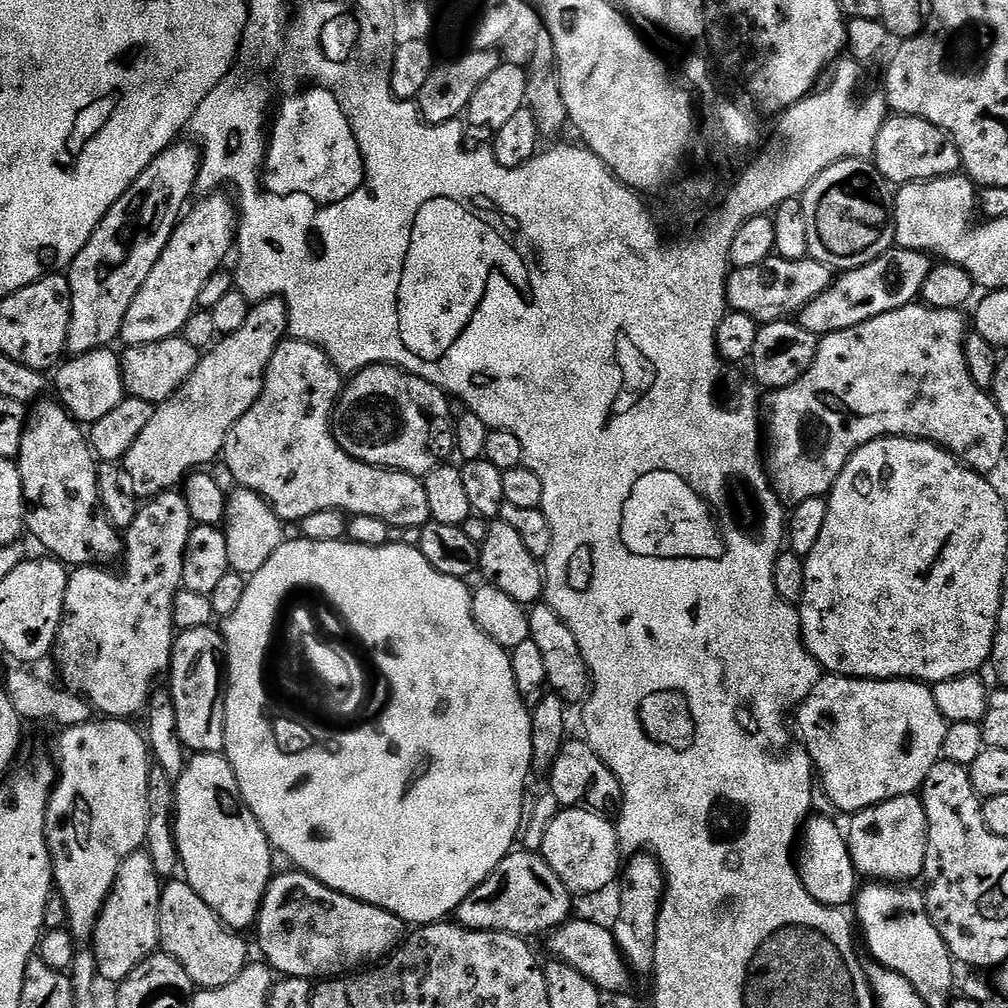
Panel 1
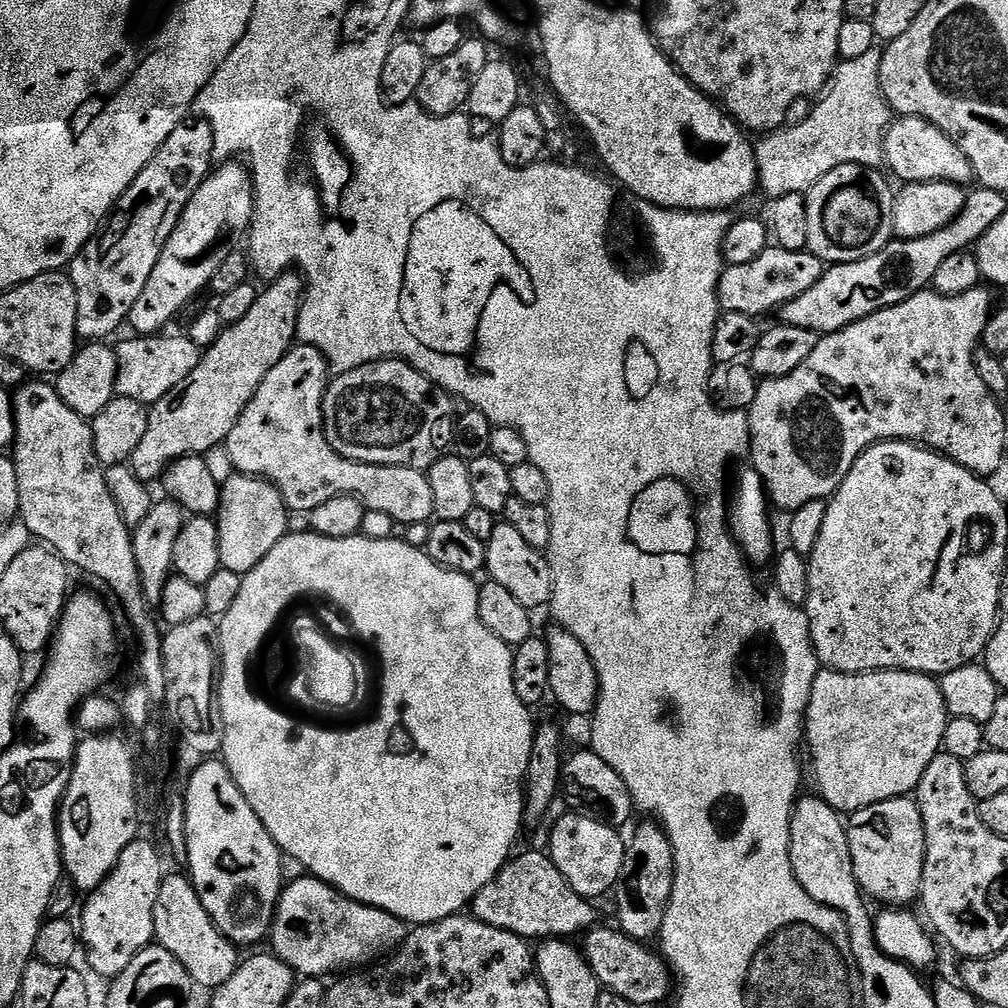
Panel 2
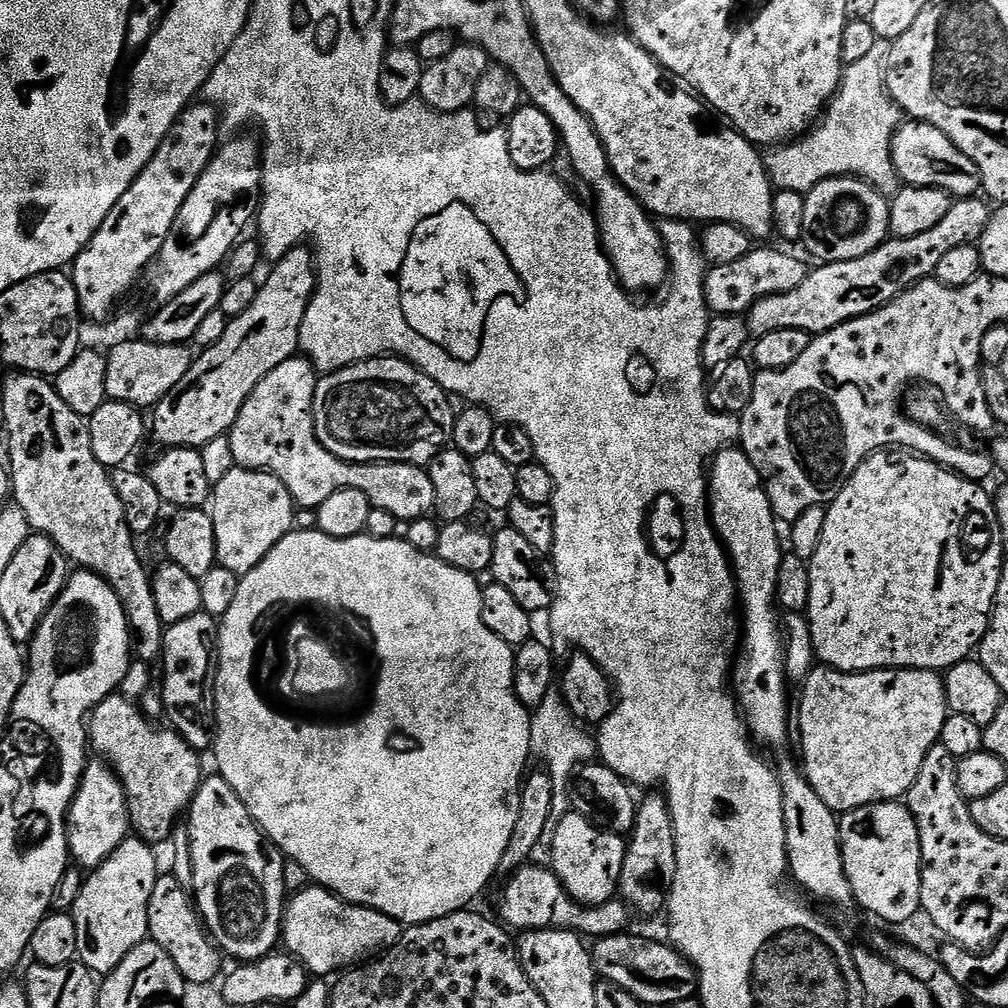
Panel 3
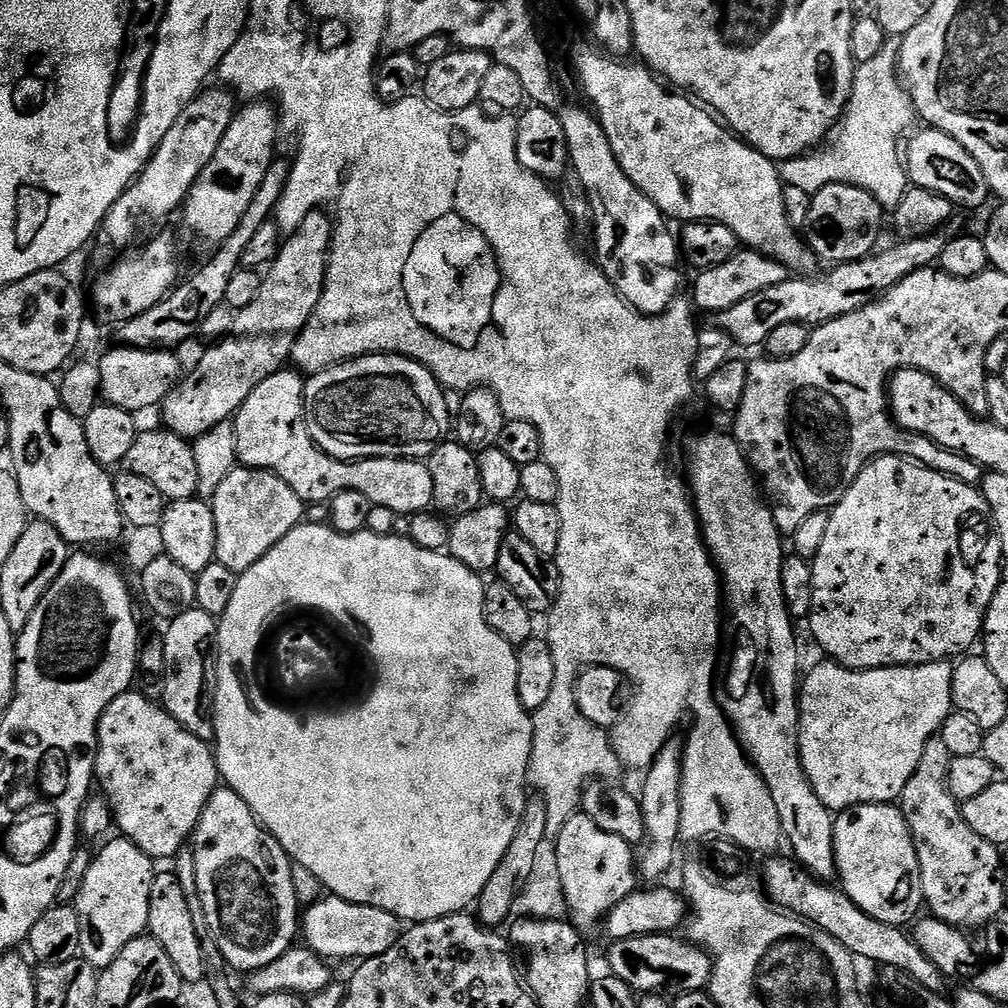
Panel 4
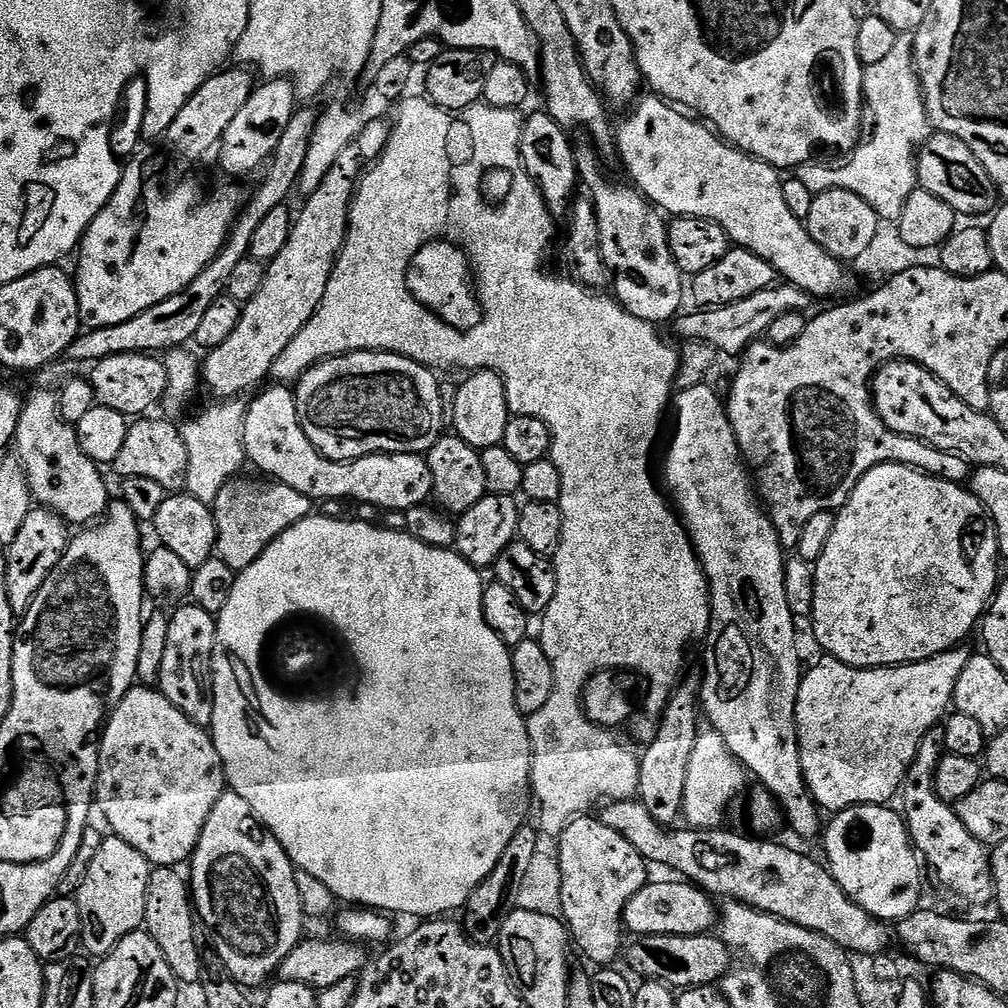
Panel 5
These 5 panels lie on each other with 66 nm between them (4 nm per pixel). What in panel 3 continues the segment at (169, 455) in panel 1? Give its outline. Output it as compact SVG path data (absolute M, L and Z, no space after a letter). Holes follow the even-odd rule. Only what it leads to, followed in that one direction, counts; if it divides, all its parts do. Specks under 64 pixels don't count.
M307 247L292 248L286 255L275 261L272 273L265 278L256 289L254 302L250 302L247 310L242 314L231 317L226 326L226 334L214 342L214 346L203 349L193 359L190 370L162 398L154 405L154 411L150 416L150 436L164 448L195 448L203 450L207 444L214 442L219 436L227 436L231 432L242 406L254 394L254 386L275 370L282 366L291 356L297 355L300 347L300 331L302 330L302 318L306 318L306 310L312 301L312 294L316 290L316 262L313 253Z

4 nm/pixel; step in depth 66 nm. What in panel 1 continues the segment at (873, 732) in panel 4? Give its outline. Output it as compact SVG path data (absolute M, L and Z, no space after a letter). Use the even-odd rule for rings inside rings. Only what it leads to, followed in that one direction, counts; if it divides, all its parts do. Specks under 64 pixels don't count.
M828 674L821 678L810 690L803 704L799 705L800 712L800 736L803 747L808 749L808 756L812 759L815 771L818 773L818 780L824 783L824 792L828 795L828 800L836 808L841 808L847 814L855 814L864 808L873 808L875 804L881 804L887 800L893 800L899 796L911 796L919 793L924 787L926 774L930 774L930 766L934 766L942 759L944 743L946 742L946 730L948 721L938 710L938 705L934 702L934 694L929 685L918 680L862 680L850 676L837 676Z

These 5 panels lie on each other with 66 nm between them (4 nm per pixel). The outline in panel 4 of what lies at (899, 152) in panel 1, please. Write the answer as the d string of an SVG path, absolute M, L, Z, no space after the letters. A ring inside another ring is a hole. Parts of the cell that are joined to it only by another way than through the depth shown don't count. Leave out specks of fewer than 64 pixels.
M925 127L912 141L906 144L906 167L908 179L917 188L925 192L933 192L944 196L957 209L980 208L990 200L986 174L982 174L982 166L974 162L974 158L950 134L939 132L937 128Z

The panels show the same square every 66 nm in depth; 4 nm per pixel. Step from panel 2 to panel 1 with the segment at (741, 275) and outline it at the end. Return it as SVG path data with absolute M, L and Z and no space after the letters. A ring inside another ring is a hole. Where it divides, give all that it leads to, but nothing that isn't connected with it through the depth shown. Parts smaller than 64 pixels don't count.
M773 254L766 258L766 262L758 262L758 266L732 268L726 282L726 298L731 311L750 314L750 318L754 318L759 325L769 324L775 320L795 317L810 302L814 302L814 298L818 298L818 294L825 292L832 285L833 279L833 269L827 268L822 262L811 258L787 260Z

